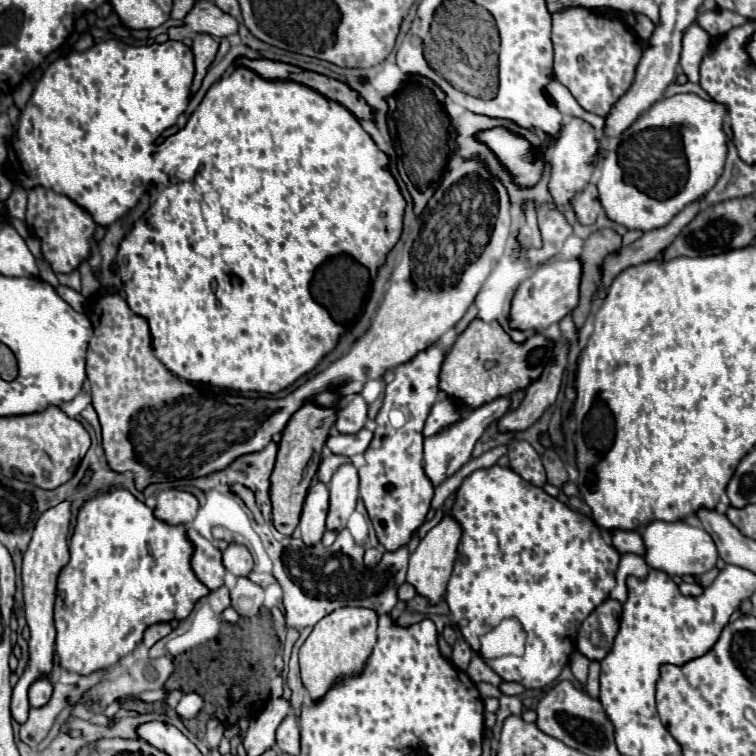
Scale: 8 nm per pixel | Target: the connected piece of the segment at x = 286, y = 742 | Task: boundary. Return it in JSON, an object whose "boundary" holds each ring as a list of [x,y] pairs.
{"boundary":[[[287,715],[277,729],[277,747],[283,753],[299,755],[299,725],[295,715]]]}

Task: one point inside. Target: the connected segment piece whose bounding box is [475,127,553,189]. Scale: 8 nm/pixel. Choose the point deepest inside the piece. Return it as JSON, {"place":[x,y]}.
{"place":[515,153]}

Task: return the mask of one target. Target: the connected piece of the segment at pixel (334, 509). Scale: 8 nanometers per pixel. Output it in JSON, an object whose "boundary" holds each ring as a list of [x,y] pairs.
{"boundary":[[[341,465],[329,481],[329,513],[327,529],[341,531],[347,525],[349,515],[355,511],[359,497],[359,475],[353,465]]]}

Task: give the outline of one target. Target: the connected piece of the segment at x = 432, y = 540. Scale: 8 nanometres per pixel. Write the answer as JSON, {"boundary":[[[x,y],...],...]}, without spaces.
{"boundary":[[[443,513],[443,519],[427,531],[427,535],[421,539],[417,549],[409,557],[409,571],[407,571],[407,583],[415,585],[419,595],[425,595],[431,603],[439,603],[445,595],[447,581],[453,571],[453,563],[457,559],[457,547],[461,539],[461,525],[455,521],[451,513]]]}

